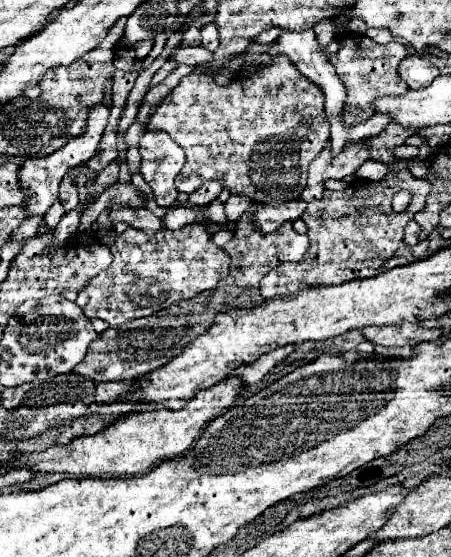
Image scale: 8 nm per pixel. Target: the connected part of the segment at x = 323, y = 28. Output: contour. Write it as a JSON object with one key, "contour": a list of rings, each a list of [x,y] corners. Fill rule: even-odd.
{"contour":[[[324,19],[324,21],[320,21],[320,23],[314,25],[314,31],[316,31],[318,43],[322,45],[322,49],[326,49],[326,47],[332,43],[332,39],[336,37],[336,33],[334,33],[336,25],[338,25],[338,23],[336,23],[334,19]]]}

